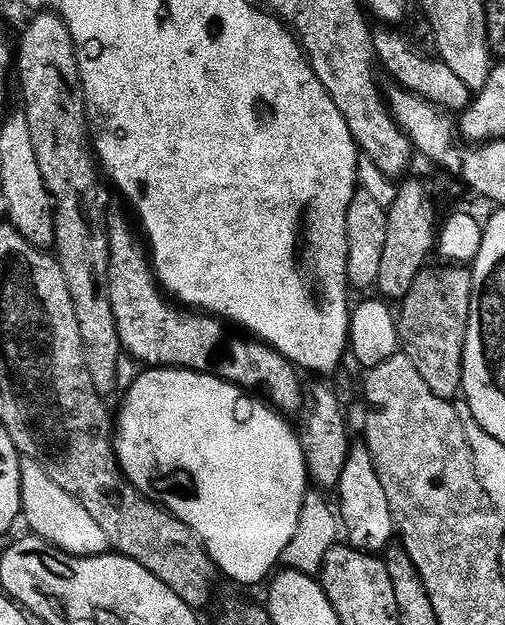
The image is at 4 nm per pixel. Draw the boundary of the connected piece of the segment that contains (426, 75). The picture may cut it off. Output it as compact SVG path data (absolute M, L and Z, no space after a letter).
M381 27L373 34L373 51L376 60L394 77L396 84L400 88L411 91L431 103L435 103L439 108L446 111L464 111L468 109L471 100L471 91L447 63L436 56L424 57L421 53L409 49L409 45L400 37L398 30L393 27Z

